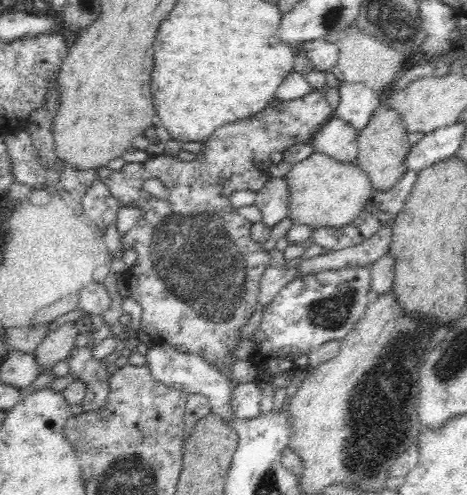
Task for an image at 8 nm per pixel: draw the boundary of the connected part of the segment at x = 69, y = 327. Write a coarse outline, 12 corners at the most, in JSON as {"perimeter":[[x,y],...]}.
{"perimeter":[[75,321],[49,331],[34,349],[41,371],[51,371],[75,347]]}

